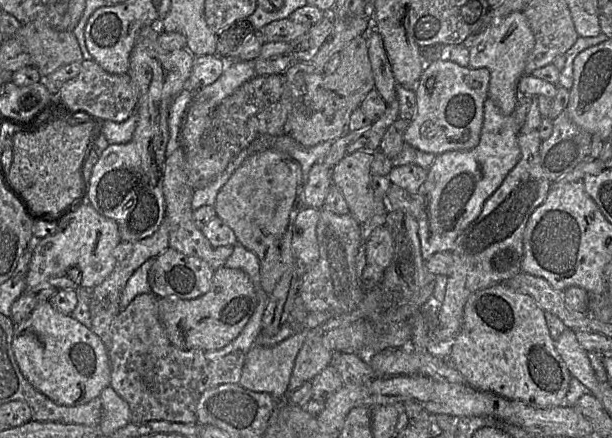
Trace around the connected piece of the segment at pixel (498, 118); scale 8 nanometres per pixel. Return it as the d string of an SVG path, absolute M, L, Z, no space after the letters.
M488 97L484 102L484 120L478 145L470 151L448 151L436 156L419 191L422 197L422 211L417 219L418 236L424 260L438 252L453 251L457 237L480 215L485 201L518 163L520 147L517 137L514 115L503 114Z

